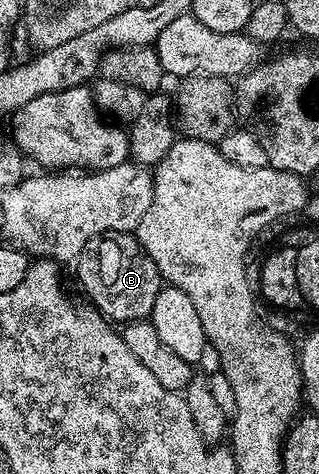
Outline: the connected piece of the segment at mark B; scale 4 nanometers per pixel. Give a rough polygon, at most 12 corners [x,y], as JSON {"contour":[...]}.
{"contour":[[132,233],[90,239],[74,262],[109,322],[149,320],[158,267]]}

